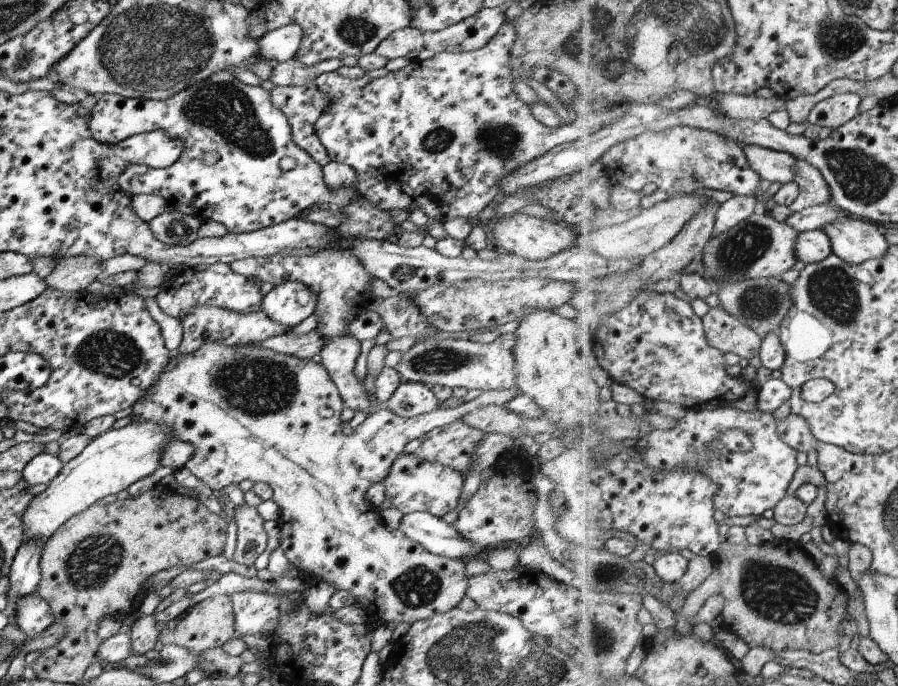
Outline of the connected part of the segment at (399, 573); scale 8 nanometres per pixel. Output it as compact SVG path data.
M211 341L201 343L200 347L191 354L177 354L177 351L169 354L168 363L165 363L160 375L157 375L156 380L130 406L131 412L129 416L131 422L145 422L151 425L164 426L170 429L173 439L189 443L193 447L193 452L189 460L185 461L183 467L187 468L195 478L204 482L214 493L224 490L227 485L237 485L241 480L251 480L254 483L267 484L272 490L271 500L275 502L280 510L278 546L281 547L283 556L286 556L289 564L291 563L297 570L303 570L307 576L313 576L317 580L332 584L336 590L346 590L353 596L354 604L363 607L366 611L373 612L377 618L382 620L381 624L393 622L396 626L397 624L401 624L401 622L415 622L427 619L436 614L443 614L457 606L459 600L466 595L468 577L465 575L465 561L461 559L448 559L441 555L433 554L425 550L420 544L415 543L414 540L407 538L399 529L392 530L385 526L380 520L378 509L372 507L366 501L366 490L372 484L378 483L384 478L388 473L393 459L402 452L405 443L413 440L413 438L422 437L426 432L433 430L433 428L458 420L465 413L481 405L495 404L503 406L507 402L517 401L520 394L515 385L505 390L483 391L473 400L467 401L453 409L437 409L430 413L423 413L414 417L401 418L382 406L377 412L367 415L362 423L353 428L351 434L343 435L341 434L342 420L339 419L339 414L341 414L343 409L341 397L333 381L329 378L327 371L322 367L317 358L298 359L294 356L277 354L269 350L269 348L252 345L252 343L225 346L224 344Z

